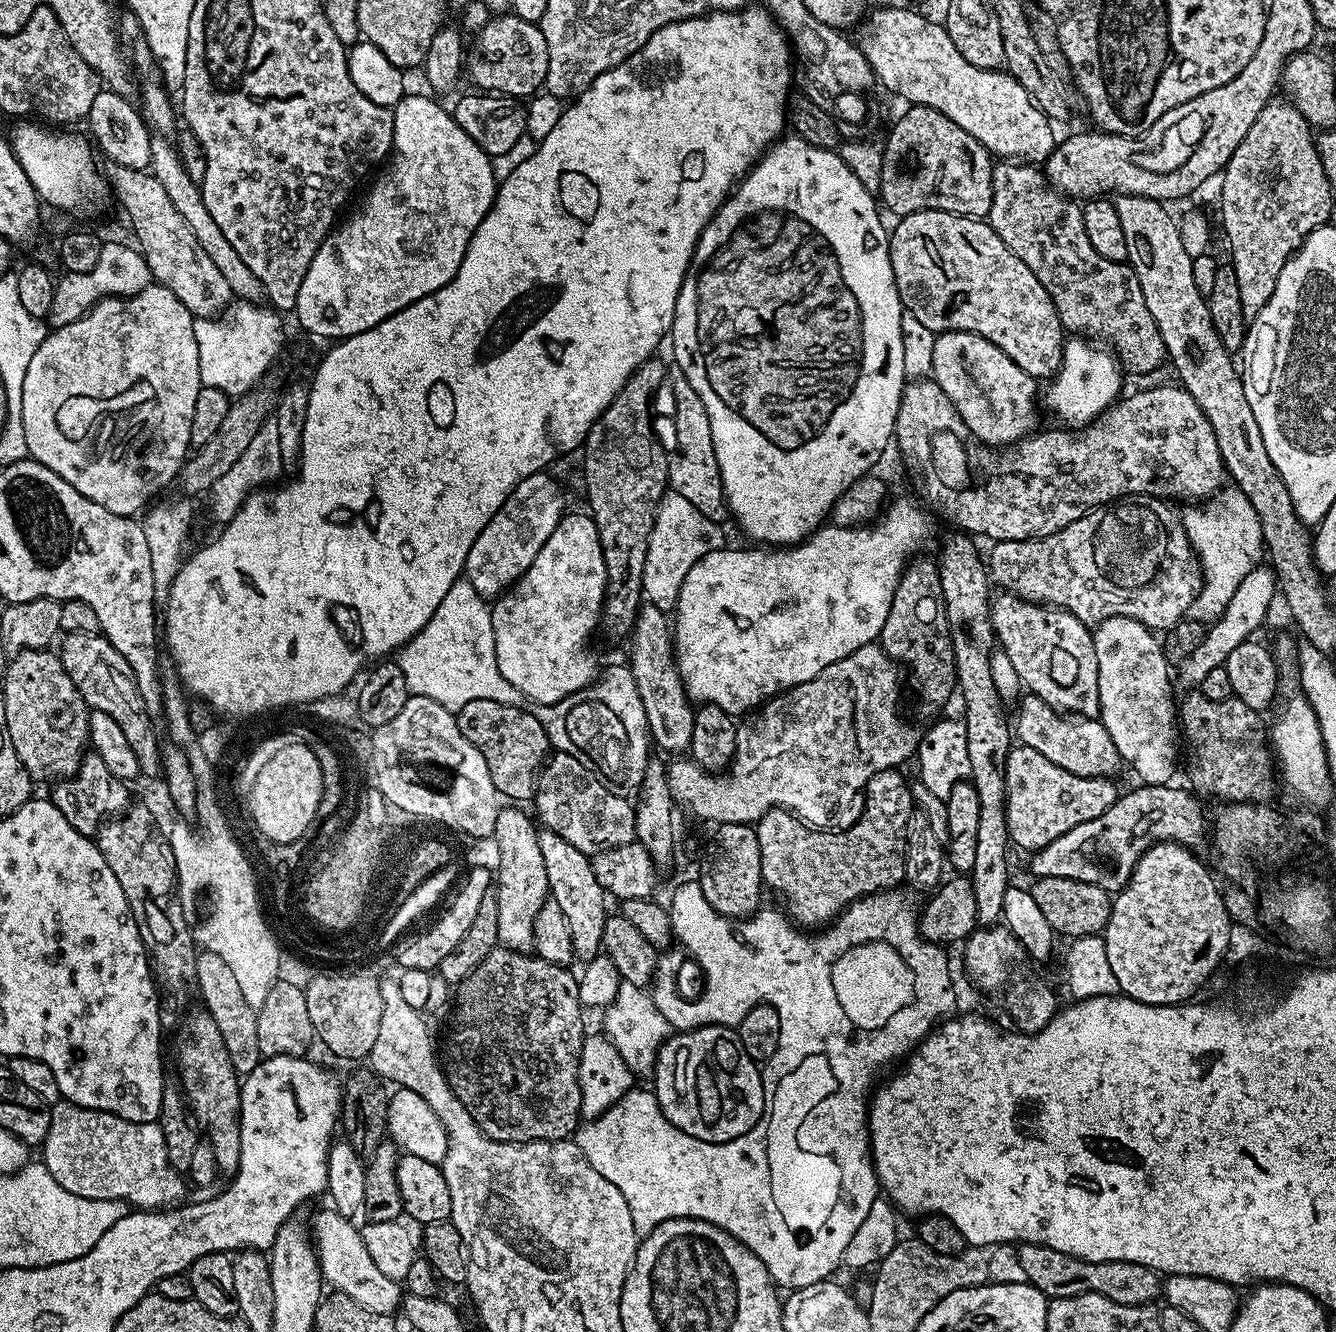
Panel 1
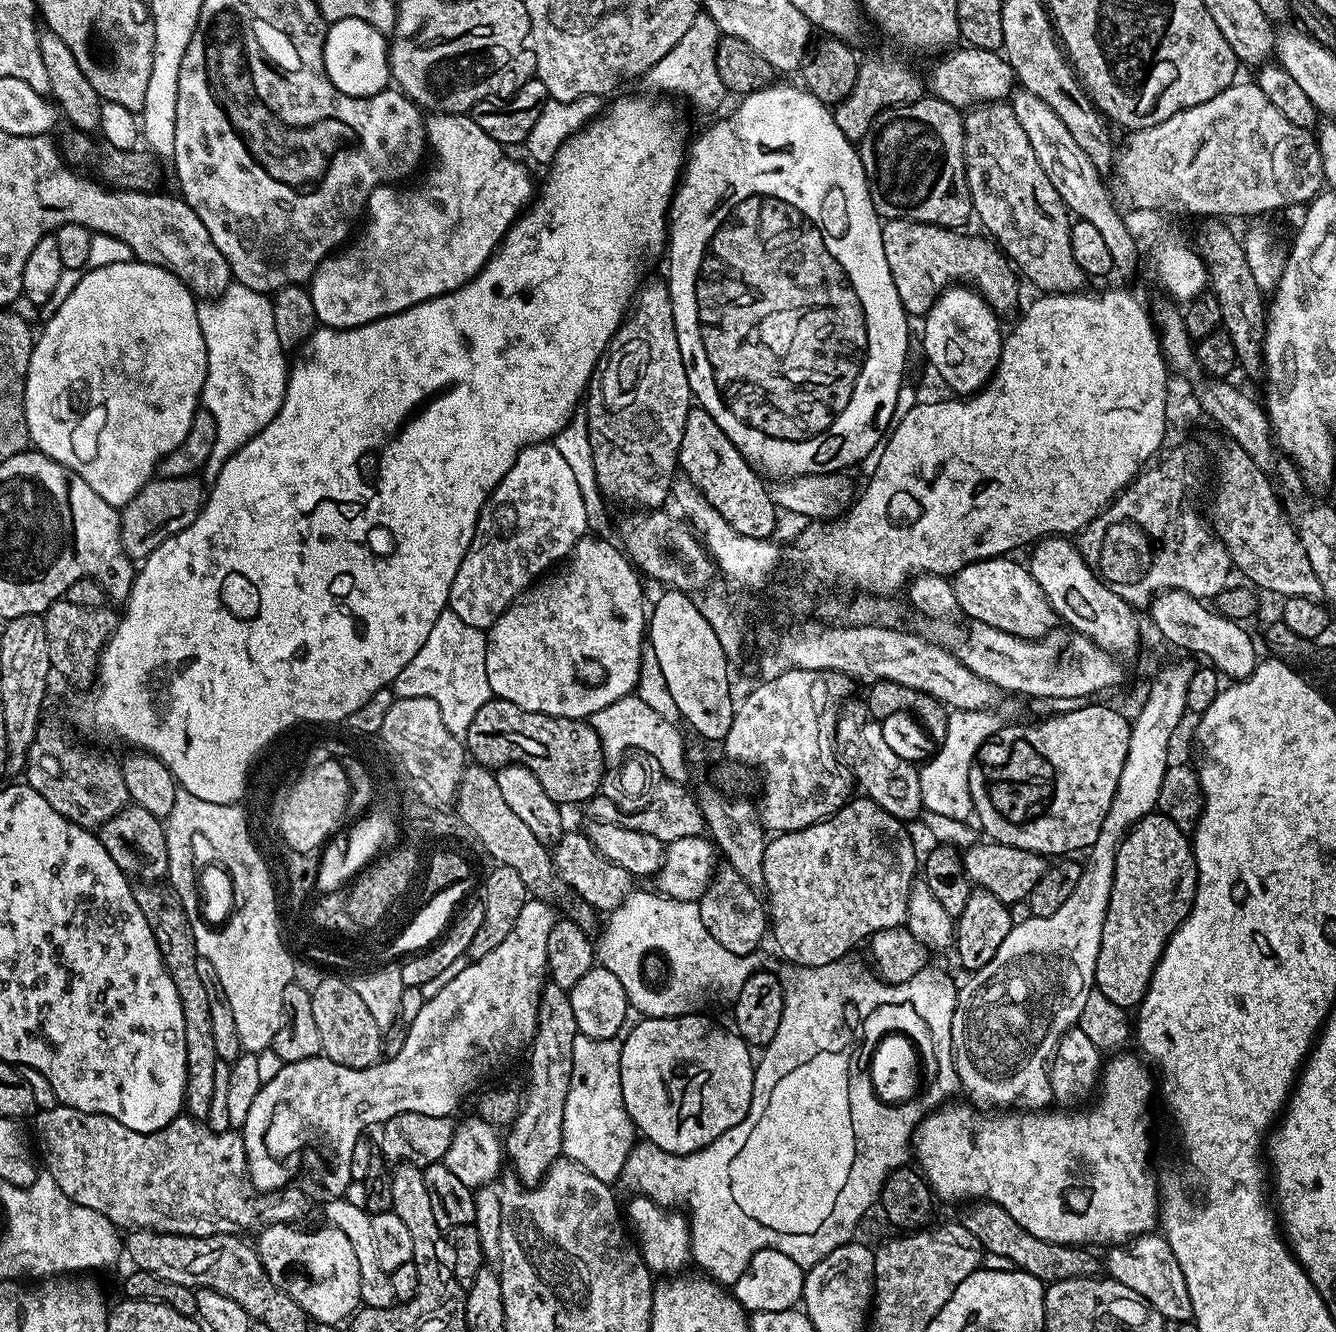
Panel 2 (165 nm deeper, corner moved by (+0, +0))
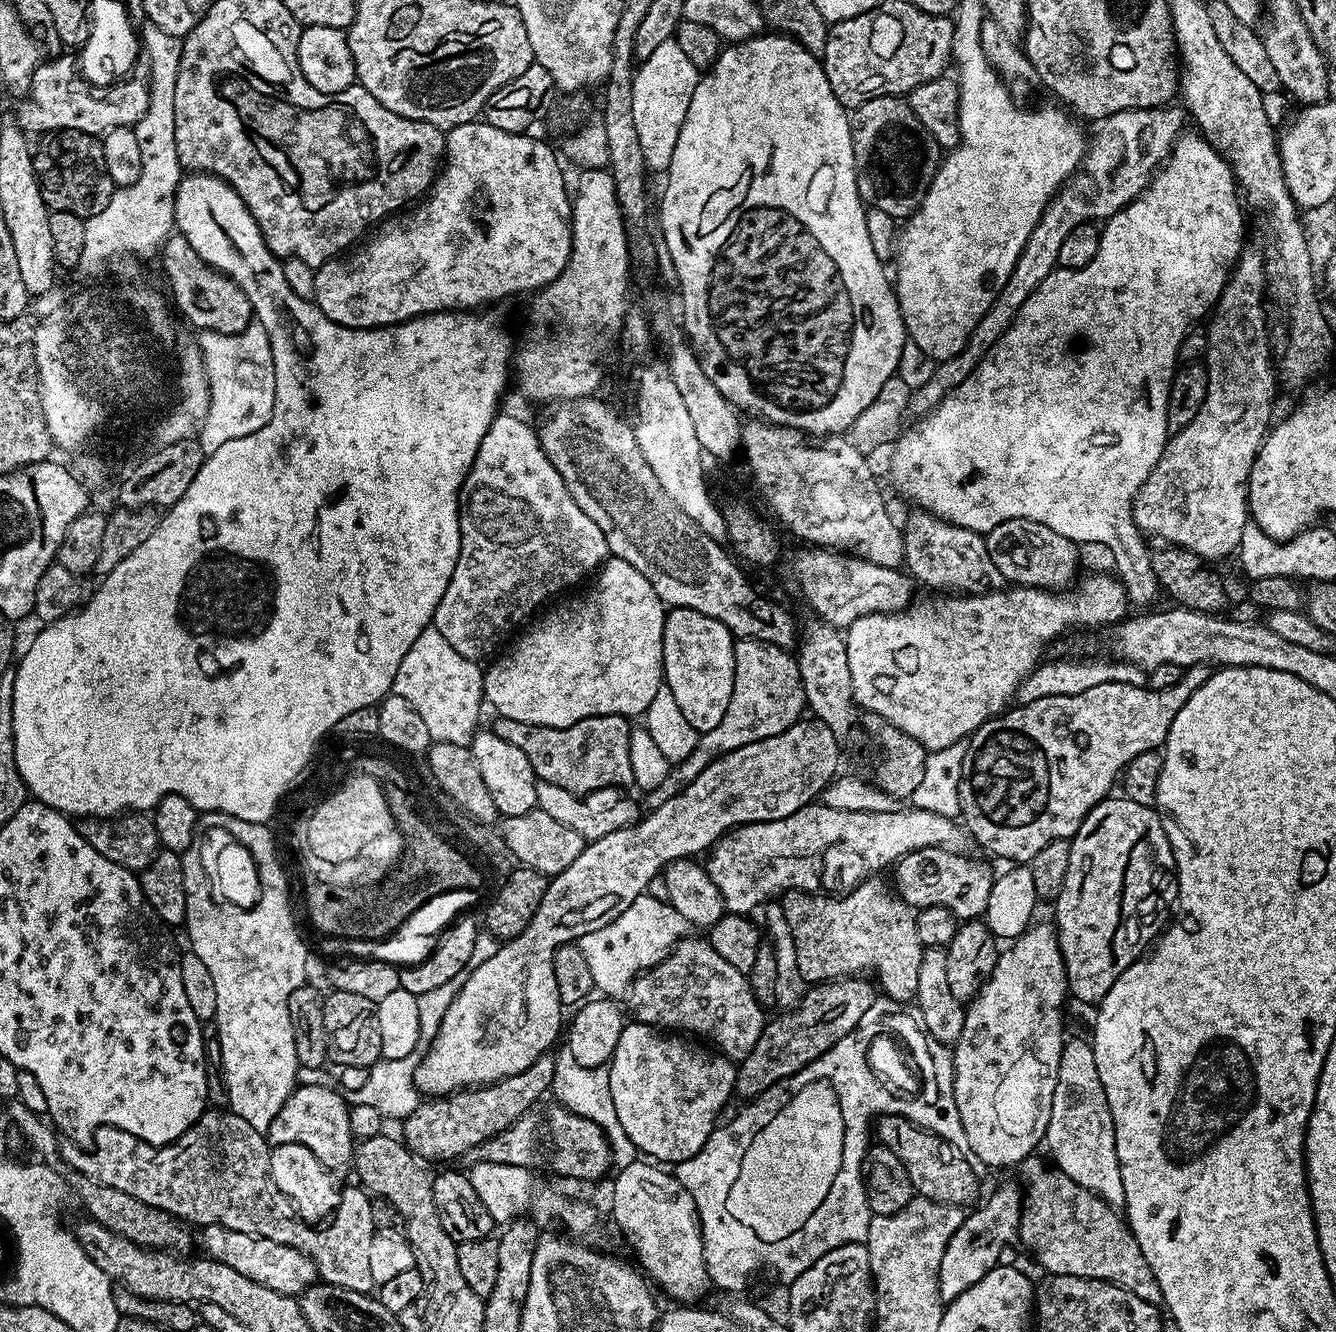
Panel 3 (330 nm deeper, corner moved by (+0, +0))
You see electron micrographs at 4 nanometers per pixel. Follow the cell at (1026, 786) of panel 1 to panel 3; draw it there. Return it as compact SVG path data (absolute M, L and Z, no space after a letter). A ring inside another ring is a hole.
M1196 664L1193 668L1187 669L1181 675L1180 681L1169 688L1145 686L1130 686L1122 682L1106 682L1102 686L1090 686L1090 690L1082 690L1082 694L1066 694L1065 696L1055 696L1054 698L1038 698L1029 704L1020 704L1012 706L1003 714L995 716L993 720L988 720L977 732L972 733L967 741L968 749L962 762L962 778L960 779L960 816L962 817L963 827L966 829L969 837L976 840L988 852L993 852L996 856L1008 860L1004 862L1031 862L1034 854L1042 850L1042 846L1050 846L1050 842L1055 840L1071 841L1072 835L1082 826L1086 814L1095 804L1102 803L1103 800L1109 799L1112 783L1121 779L1122 773L1128 767L1128 763L1138 754L1157 751L1163 745L1164 739L1170 734L1170 726L1174 718L1178 718L1178 710L1186 706L1190 694L1198 690L1208 681L1210 668L1207 664Z

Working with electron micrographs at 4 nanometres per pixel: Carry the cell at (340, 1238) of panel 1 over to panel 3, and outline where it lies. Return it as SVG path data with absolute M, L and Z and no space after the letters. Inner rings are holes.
M221 1224L203 1225L199 1232L198 1244L204 1247L203 1255L207 1259L222 1262L226 1266L230 1266L230 1270L238 1270L238 1274L246 1274L246 1278L250 1278L262 1286L270 1286L270 1290L274 1290L278 1294L299 1297L305 1288L317 1283L316 1263L310 1256L302 1254L290 1246L270 1242L270 1238L242 1234L238 1230L230 1230Z

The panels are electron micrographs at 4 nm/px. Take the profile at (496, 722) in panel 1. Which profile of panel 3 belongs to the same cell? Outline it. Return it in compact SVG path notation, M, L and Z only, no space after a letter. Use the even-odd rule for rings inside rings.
M496 716L493 721L490 731L498 734L498 738L506 738L510 746L518 746L518 750L530 758L530 766L540 780L562 786L562 790L587 794L633 783L628 746L630 724L625 717L591 716L565 728L534 726L526 722L514 722L514 718L505 716Z

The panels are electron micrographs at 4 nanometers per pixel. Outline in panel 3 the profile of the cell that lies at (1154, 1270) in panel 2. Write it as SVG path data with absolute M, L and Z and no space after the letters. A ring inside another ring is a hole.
M1036 1154L1027 1156L1026 1159L1024 1159L1018 1166L1018 1172L1021 1172L1021 1174L1024 1175L1024 1180L1022 1179L1022 1196L1026 1201L1020 1210L1020 1230L1018 1233L1019 1243L1024 1243L1025 1246L1032 1251L1033 1258L1045 1268L1043 1270L1045 1273L1054 1276L1077 1276L1078 1278L1086 1278L1087 1280L1110 1282L1111 1284L1122 1286L1134 1294L1138 1294L1138 1298L1142 1298L1142 1302L1150 1302L1157 1306L1163 1305L1164 1299L1162 1298L1162 1290L1158 1286L1158 1278L1154 1278L1154 1270L1150 1270L1150 1262L1146 1262L1146 1258L1142 1258L1142 1250L1134 1238L1132 1229L1128 1226L1127 1219L1125 1219L1117 1209L1109 1205L1102 1197L1088 1189L1084 1189L1078 1184L1078 1182L1074 1182L1074 1179L1067 1177L1066 1174L1060 1172L1057 1167L1049 1166L1049 1168L1044 1168L1043 1162L1040 1161L1038 1157L1039 1155Z

